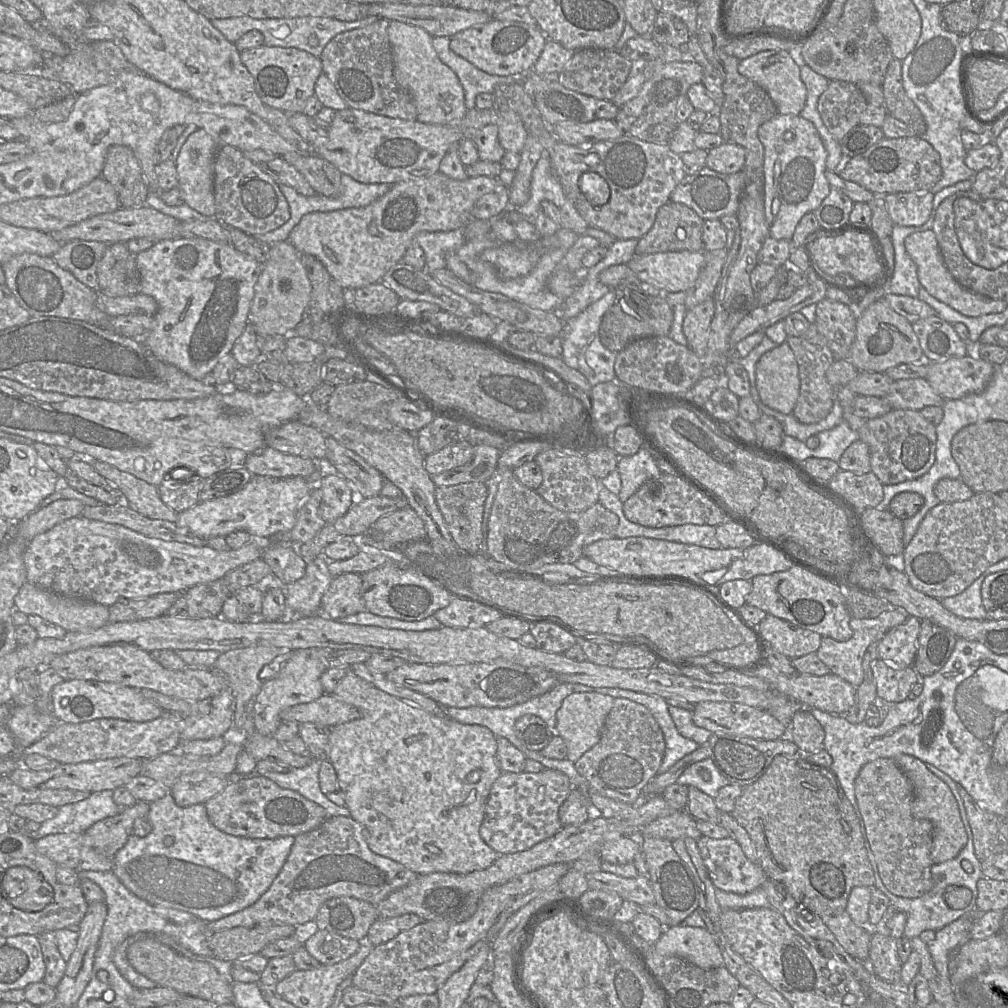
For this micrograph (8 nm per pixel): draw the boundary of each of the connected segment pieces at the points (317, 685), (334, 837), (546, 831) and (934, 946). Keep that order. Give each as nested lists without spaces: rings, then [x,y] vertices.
[[[317,647],[294,650],[279,673],[274,678],[262,683],[260,691],[254,697],[253,722],[255,731],[264,736],[273,736],[282,722],[280,715],[285,709],[297,704],[312,702],[325,693],[320,678],[329,669],[330,651],[336,650]]]
[[[331,816],[317,828],[295,837],[281,871],[254,904],[208,922],[208,931],[273,924],[302,926],[314,921],[321,905],[330,899],[353,897],[377,906],[416,876],[404,865],[372,852],[363,827],[351,816]]]
[[[545,768],[538,773],[502,772],[490,789],[480,827],[481,838],[498,855],[502,855],[527,850],[554,836],[563,827],[559,808],[572,789],[569,777],[558,770]]]
[[[963,915],[936,931],[935,939],[926,943],[935,968],[942,977],[950,977],[949,961],[951,960],[951,953],[971,940],[971,927],[971,918],[969,915]]]

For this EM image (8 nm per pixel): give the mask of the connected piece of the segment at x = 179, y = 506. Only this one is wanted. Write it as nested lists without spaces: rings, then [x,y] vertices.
[[[196,475],[182,484],[177,484],[175,480],[166,479],[158,486],[158,490],[162,501],[175,512],[180,513],[200,501],[199,493],[204,481],[205,479]]]

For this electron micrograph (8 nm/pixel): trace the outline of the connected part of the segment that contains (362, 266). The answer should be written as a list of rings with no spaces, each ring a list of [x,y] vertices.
[[[437,171],[427,178],[393,184],[384,195],[367,206],[305,214],[290,232],[288,241],[301,254],[318,258],[343,289],[358,289],[381,281],[393,265],[402,261],[407,248],[418,233],[455,230],[476,219],[472,216],[472,208],[477,200],[500,186],[498,178],[477,176],[455,180]]]

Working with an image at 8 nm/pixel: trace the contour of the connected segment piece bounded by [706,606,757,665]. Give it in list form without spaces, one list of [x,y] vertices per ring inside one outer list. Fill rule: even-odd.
[[[723,606],[722,609],[742,635],[743,643],[737,647],[727,650],[711,651],[706,656],[711,660],[717,660],[735,665],[743,665],[753,661],[757,655],[753,634],[746,627],[744,627],[730,611],[725,609]]]

